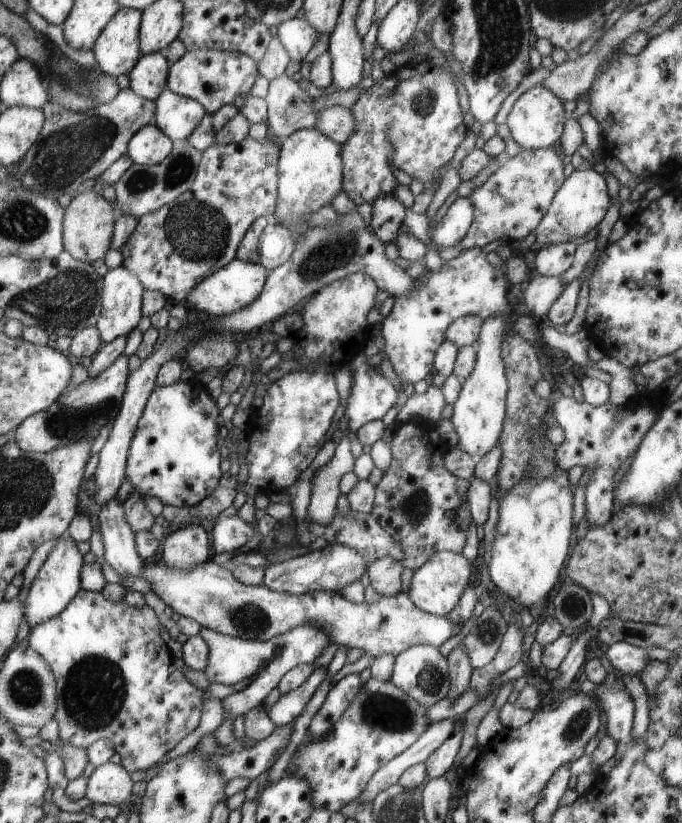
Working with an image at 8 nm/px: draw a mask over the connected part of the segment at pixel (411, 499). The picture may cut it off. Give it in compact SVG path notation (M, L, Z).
M401 422L391 442L391 464L375 486L371 515L400 544L404 550L401 562L414 572L436 552L462 553L473 521L468 510L468 496L461 497L457 491L459 478L444 464L445 453L451 447L434 424Z

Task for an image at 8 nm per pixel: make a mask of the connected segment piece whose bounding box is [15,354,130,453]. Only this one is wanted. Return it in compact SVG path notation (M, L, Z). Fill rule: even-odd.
M120 355L104 372L100 372L96 378L86 378L85 382L76 385L76 388L68 389L62 396L51 404L46 410L41 410L32 417L26 418L18 430L15 430L16 443L22 450L28 452L46 453L56 448L64 448L70 444L76 444L80 440L96 438L110 422L114 422L121 409L126 382L130 370L128 362L130 357Z

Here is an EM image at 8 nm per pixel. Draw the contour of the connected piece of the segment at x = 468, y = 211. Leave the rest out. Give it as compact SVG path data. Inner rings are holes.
M466 197L456 199L432 232L432 247L438 250L457 246L474 220L474 206Z

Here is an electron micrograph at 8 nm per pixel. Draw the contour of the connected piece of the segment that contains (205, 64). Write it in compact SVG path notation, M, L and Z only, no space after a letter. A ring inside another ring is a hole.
M190 50L170 65L166 89L174 94L198 100L210 115L224 104L233 104L238 96L250 93L259 70L255 60L234 51Z

